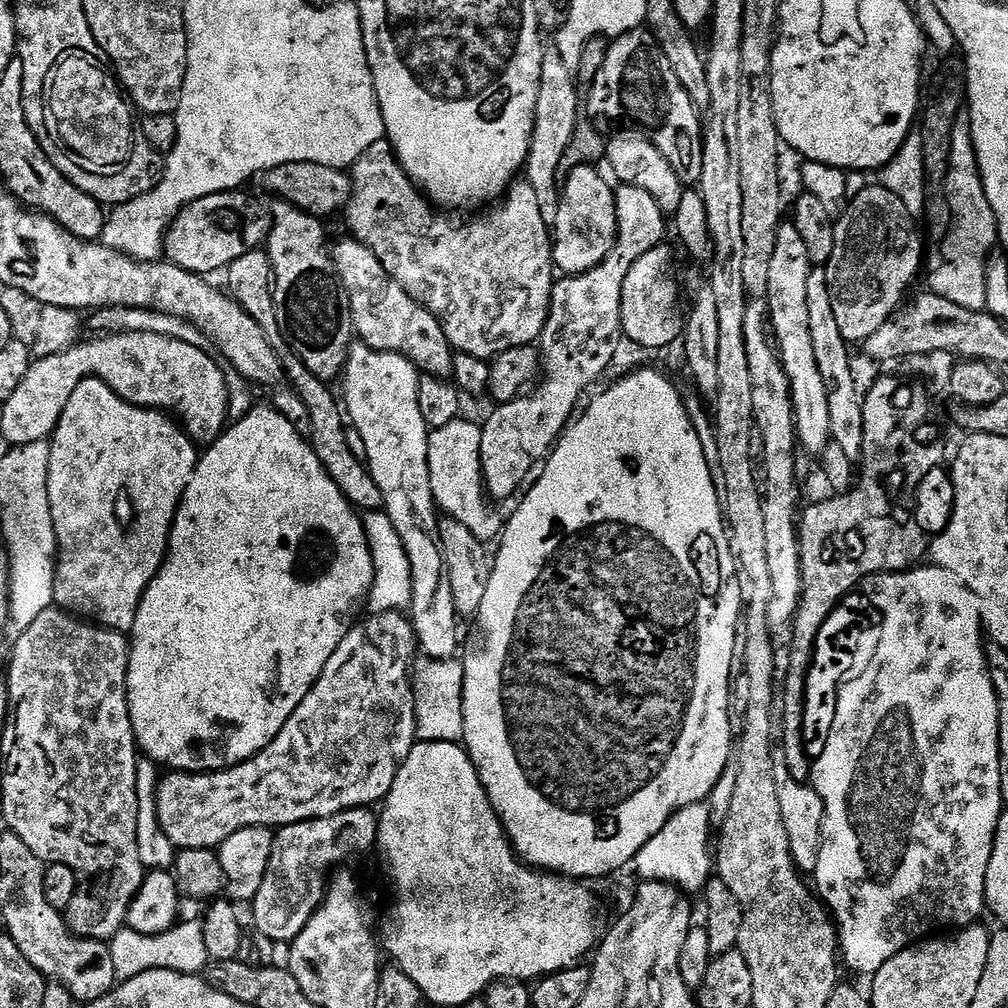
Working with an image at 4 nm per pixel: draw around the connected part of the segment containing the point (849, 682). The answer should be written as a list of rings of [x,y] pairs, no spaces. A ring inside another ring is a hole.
[[[913,566],[913,567],[911,567],[911,568],[909,568],[909,569],[907,569],[907,570],[905,570],[905,571],[902,571],[902,572],[879,572],[879,573],[878,573],[878,575],[877,575],[877,576],[867,576],[867,577],[866,577],[866,578],[865,578],[865,579],[864,579],[864,580],[861,580],[861,581],[860,581],[860,583],[859,583],[859,585],[858,585],[858,588],[859,588],[859,591],[864,591],[864,590],[866,590],[866,591],[868,591],[868,592],[870,592],[870,591],[871,591],[871,590],[874,590],[874,591],[875,591],[875,594],[874,594],[874,595],[872,595],[872,599],[873,599],[873,600],[877,600],[877,602],[874,602],[874,606],[872,606],[872,604],[868,604],[868,600],[866,600],[866,598],[858,598],[858,611],[857,611],[857,612],[852,612],[852,611],[850,611],[850,609],[848,609],[848,604],[847,604],[847,603],[844,603],[844,602],[841,602],[841,603],[839,603],[839,604],[837,604],[837,606],[836,606],[836,608],[835,608],[835,610],[833,610],[833,612],[832,612],[832,613],[831,613],[831,614],[829,614],[829,616],[828,616],[828,618],[827,618],[827,619],[826,619],[826,621],[825,621],[825,622],[824,622],[824,625],[823,625],[823,626],[822,626],[822,630],[821,630],[821,632],[822,632],[822,633],[823,633],[823,636],[820,636],[820,644],[819,644],[819,655],[818,655],[818,656],[814,656],[814,660],[822,660],[822,662],[815,662],[815,663],[816,663],[816,666],[818,666],[818,664],[820,664],[820,666],[822,666],[822,670],[820,670],[820,674],[822,674],[822,676],[824,676],[824,678],[822,678],[822,680],[826,680],[826,684],[816,684],[816,686],[818,686],[818,688],[816,688],[816,686],[814,686],[814,682],[812,682],[812,680],[809,680],[809,690],[812,690],[812,692],[816,692],[816,690],[822,690],[822,692],[824,692],[824,690],[826,690],[826,692],[840,692],[840,690],[842,690],[842,688],[844,688],[844,696],[840,696],[840,720],[836,720],[836,732],[832,732],[832,744],[828,744],[828,752],[824,752],[824,760],[820,760],[820,765],[818,765],[818,767],[817,767],[817,768],[816,768],[816,769],[814,769],[814,771],[813,771],[813,772],[812,772],[812,773],[811,773],[811,774],[810,774],[810,783],[811,783],[811,785],[812,785],[812,787],[813,787],[813,788],[815,788],[815,790],[816,790],[816,792],[817,792],[817,794],[818,794],[818,795],[819,795],[819,796],[820,796],[820,797],[821,797],[821,798],[822,798],[822,802],[823,802],[823,803],[824,803],[824,821],[823,821],[823,822],[822,822],[822,834],[821,834],[821,835],[820,835],[820,853],[819,853],[819,854],[818,854],[818,866],[817,866],[817,867],[816,867],[816,870],[815,870],[815,873],[814,873],[814,879],[816,879],[816,884],[815,884],[815,883],[814,883],[814,888],[815,888],[815,891],[816,891],[816,892],[817,892],[817,893],[818,893],[818,896],[819,896],[819,899],[820,899],[820,900],[821,900],[821,901],[823,901],[823,903],[824,903],[824,904],[825,904],[825,905],[826,905],[826,908],[827,908],[827,911],[828,911],[828,912],[829,912],[829,913],[831,913],[831,915],[832,915],[832,916],[833,916],[833,917],[834,917],[834,920],[835,920],[835,923],[836,923],[836,924],[837,924],[837,925],[838,925],[838,948],[839,948],[839,951],[840,951],[840,952],[841,952],[841,953],[842,953],[842,960],[843,960],[843,963],[844,963],[844,960],[845,960],[845,962],[846,962],[846,963],[848,963],[848,964],[849,964],[849,966],[850,966],[850,967],[852,967],[852,968],[853,968],[853,970],[854,970],[854,971],[856,971],[856,972],[861,972],[861,974],[862,974],[862,975],[864,975],[864,976],[865,976],[865,978],[871,978],[871,977],[873,977],[873,976],[875,976],[875,975],[876,975],[876,972],[877,972],[877,971],[878,971],[878,970],[882,970],[882,966],[883,966],[883,965],[884,965],[884,964],[885,964],[885,963],[886,963],[886,962],[890,962],[890,958],[894,958],[894,954],[898,954],[898,953],[899,953],[899,952],[900,952],[900,951],[901,951],[901,950],[903,950],[903,949],[904,949],[904,948],[909,948],[909,946],[911,946],[911,945],[912,945],[912,944],[914,944],[914,943],[917,943],[917,941],[919,941],[919,940],[920,940],[920,939],[921,939],[921,938],[924,938],[924,937],[927,937],[927,936],[928,936],[928,935],[929,935],[929,934],[932,934],[932,933],[935,933],[935,932],[936,932],[936,931],[937,931],[937,930],[959,930],[959,929],[961,929],[961,928],[966,928],[966,927],[969,927],[969,926],[972,926],[972,925],[975,925],[975,924],[976,924],[976,923],[977,923],[977,921],[979,921],[979,920],[976,920],[976,919],[978,919],[978,918],[979,918],[979,916],[980,916],[980,915],[982,915],[982,914],[983,914],[983,915],[985,915],[985,912],[986,912],[986,905],[985,905],[985,902],[984,902],[984,887],[985,887],[985,886],[986,886],[986,866],[990,866],[990,854],[991,854],[991,853],[992,853],[992,851],[993,851],[993,850],[994,850],[994,834],[995,834],[995,833],[996,833],[996,831],[997,831],[997,830],[998,830],[998,818],[999,818],[999,817],[1000,817],[1000,814],[1001,814],[1001,812],[1003,812],[1003,811],[1005,811],[1005,808],[1006,808],[1006,797],[1004,797],[1004,795],[1003,795],[1003,794],[1002,794],[1002,782],[1001,782],[1001,781],[1000,781],[1000,743],[999,743],[999,742],[998,742],[998,698],[997,698],[997,697],[996,697],[996,691],[995,691],[995,690],[994,690],[994,682],[993,682],[993,681],[992,681],[992,679],[991,679],[991,678],[990,678],[990,674],[989,674],[989,673],[988,673],[988,654],[987,654],[987,651],[986,651],[986,633],[985,633],[985,630],[984,630],[984,622],[983,622],[983,620],[981,620],[981,619],[980,619],[980,599],[979,599],[979,598],[978,598],[978,597],[976,597],[976,596],[975,596],[975,595],[974,595],[974,594],[973,594],[973,593],[972,593],[972,592],[971,592],[971,590],[969,590],[969,589],[968,589],[968,588],[967,588],[967,587],[966,587],[966,585],[965,585],[965,584],[963,584],[963,582],[962,582],[962,581],[960,581],[960,580],[959,580],[959,579],[958,579],[958,578],[954,578],[954,574],[950,574],[950,573],[949,573],[949,572],[947,572],[947,571],[946,571],[946,570],[942,570],[942,569],[941,569],[941,568],[938,568],[938,567],[935,567],[935,566],[927,566],[927,567],[928,567],[928,568],[924,568],[924,567],[925,567],[925,566]],[[873,638],[876,638],[876,645],[874,645],[874,646],[873,646],[873,648],[872,648],[872,657],[868,657],[868,656],[866,656],[866,648],[867,648],[867,647],[868,647],[868,646],[869,646],[869,645],[870,645],[870,644],[871,644],[871,642],[872,642],[872,640],[873,640]]]

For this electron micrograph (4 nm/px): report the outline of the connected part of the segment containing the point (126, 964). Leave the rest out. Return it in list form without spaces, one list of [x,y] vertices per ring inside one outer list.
[[[199,919],[186,920],[177,922],[173,928],[160,934],[138,934],[131,930],[122,930],[117,936],[113,936],[110,947],[114,954],[117,981],[123,982],[130,978],[138,978],[138,974],[146,974],[146,970],[203,973],[209,963],[204,926]]]

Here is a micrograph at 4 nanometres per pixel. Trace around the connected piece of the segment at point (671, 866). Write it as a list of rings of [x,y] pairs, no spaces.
[[[707,803],[679,808],[666,822],[666,826],[662,826],[662,830],[658,830],[658,834],[654,834],[654,838],[650,838],[650,842],[646,842],[646,846],[642,846],[636,855],[634,868],[640,871],[639,879],[661,880],[675,884],[685,893],[699,893],[714,872],[714,852],[710,844],[708,848],[708,835],[713,835],[713,832],[714,828],[709,824]]]

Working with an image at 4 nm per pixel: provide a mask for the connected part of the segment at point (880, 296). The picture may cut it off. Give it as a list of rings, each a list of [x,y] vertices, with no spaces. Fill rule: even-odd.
[[[879,186],[864,188],[857,196],[855,193],[839,213],[835,221],[834,254],[830,254],[826,269],[835,321],[842,338],[848,342],[870,338],[901,307],[904,291],[920,272],[920,236],[916,224],[900,199]]]

